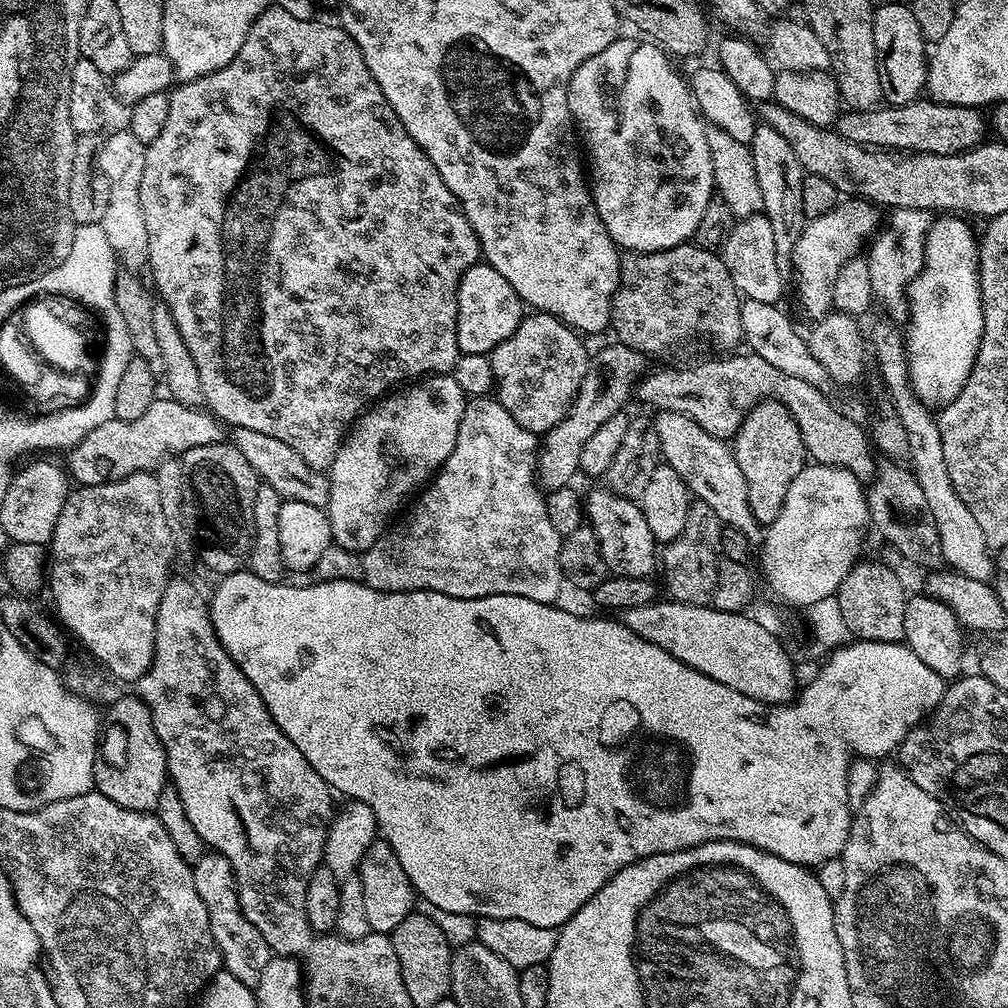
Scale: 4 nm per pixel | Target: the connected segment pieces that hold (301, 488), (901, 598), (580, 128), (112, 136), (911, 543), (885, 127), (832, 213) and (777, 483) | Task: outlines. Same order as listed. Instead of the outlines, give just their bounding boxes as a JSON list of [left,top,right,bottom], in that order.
[[230,428,330,509],[835,559,906,643],[568,38,714,252],[98,130,148,270],[866,458,941,570],[835,98,990,156],[792,198,882,321],[734,399,806,526]]

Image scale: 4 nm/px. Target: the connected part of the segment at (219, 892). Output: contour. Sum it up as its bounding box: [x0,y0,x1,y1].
[191,850,274,989]

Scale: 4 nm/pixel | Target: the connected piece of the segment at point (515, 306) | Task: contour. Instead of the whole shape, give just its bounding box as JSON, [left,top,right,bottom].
[456,262,526,356]

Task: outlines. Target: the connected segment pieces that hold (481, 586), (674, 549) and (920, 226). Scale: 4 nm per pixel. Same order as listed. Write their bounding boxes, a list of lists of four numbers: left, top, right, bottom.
[[363,399,566,604],[662,499,722,605],[866,208,932,324]]

